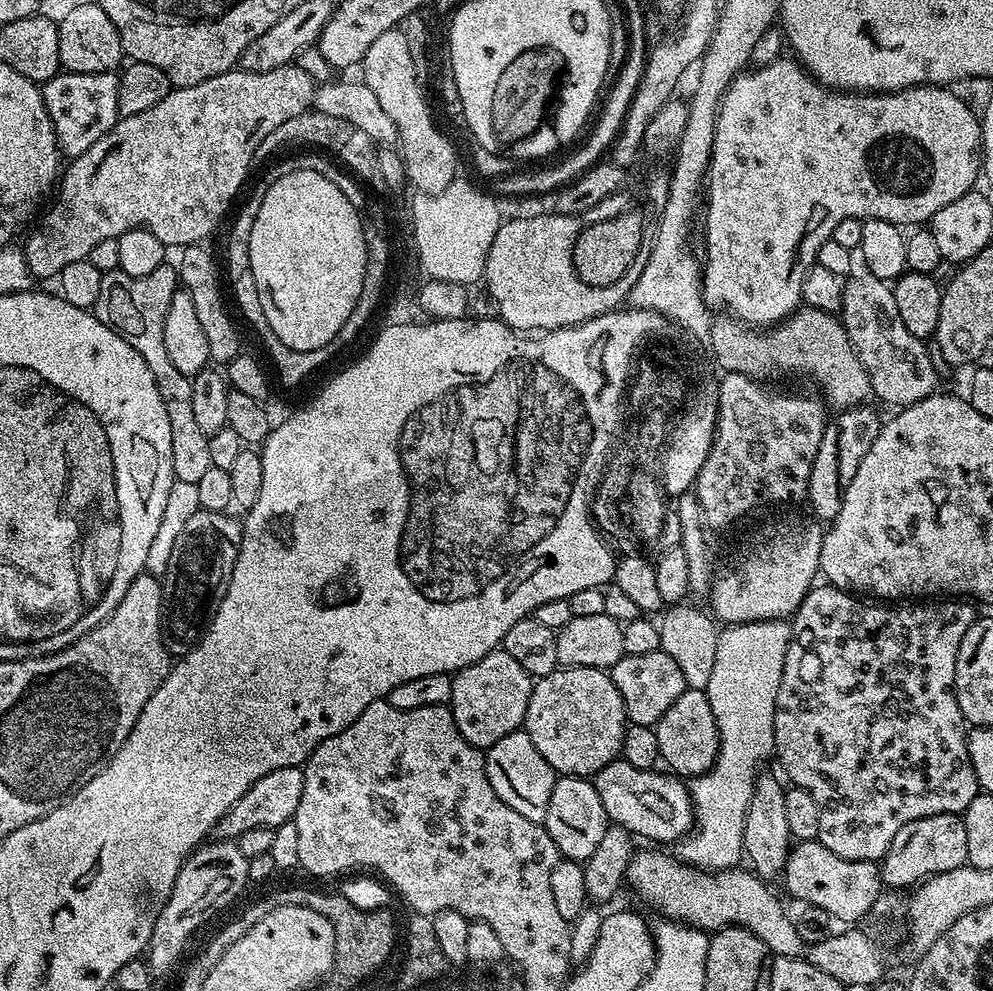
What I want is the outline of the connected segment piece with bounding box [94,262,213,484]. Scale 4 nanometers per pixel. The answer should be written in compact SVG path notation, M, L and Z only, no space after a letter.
M168 262L158 266L158 270L153 270L150 274L142 274L141 276L131 276L119 270L106 272L102 278L102 287L98 289L98 302L94 314L98 318L98 322L102 322L110 330L117 332L126 342L130 342L130 346L134 346L134 350L138 350L138 354L142 354L142 362L146 362L146 366L150 366L150 374L154 374L158 394L162 394L162 406L166 406L166 418L170 418L173 477L182 482L197 484L206 475L206 470L213 467L210 462L209 436L202 434L198 421L194 419L194 394L190 390L191 379L171 364L170 358L166 354L166 341L162 338L162 330L166 330L166 310L170 310L170 298L174 298L177 290L178 272L173 265L171 268L171 263Z

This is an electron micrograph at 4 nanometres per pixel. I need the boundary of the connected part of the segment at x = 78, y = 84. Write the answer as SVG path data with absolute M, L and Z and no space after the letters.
M61 71L43 81L42 91L46 110L50 114L50 122L54 126L56 143L65 157L80 156L98 138L102 138L115 126L120 111L118 110L118 82L116 72L95 72L82 74L81 72Z

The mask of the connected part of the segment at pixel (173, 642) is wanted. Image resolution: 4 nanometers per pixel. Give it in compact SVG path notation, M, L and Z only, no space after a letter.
M201 508L187 519L182 534L178 535L178 540L174 543L174 550L171 551L169 564L162 577L164 597L160 607L160 637L164 640L166 650L173 657L185 656L190 649L200 643L201 636L208 629L208 624L214 618L234 576L234 566L243 533L241 521L235 520L228 512L211 512Z

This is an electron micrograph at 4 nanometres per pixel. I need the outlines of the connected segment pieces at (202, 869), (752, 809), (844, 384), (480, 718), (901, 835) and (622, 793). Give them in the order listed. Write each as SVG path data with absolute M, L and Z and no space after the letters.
M228 838L205 842L180 867L166 906L154 922L154 934L146 949L146 958L153 973L168 972L177 962L188 938L215 908L224 908L249 883L248 862L238 846Z
M768 770L761 771L754 782L754 794L746 810L746 826L742 830L744 839L744 856L761 880L772 882L772 879L783 877L784 868L788 865L788 854L794 841L786 819L785 785L780 785L779 775L771 776Z
M804 306L767 330L720 318L710 329L711 340L712 352L724 372L741 372L753 378L765 378L775 372L813 376L820 383L823 399L836 410L863 405L867 401L864 399L872 396L870 378L856 357L843 323L833 313Z
M502 650L488 652L478 662L461 668L452 676L450 707L462 738L478 749L487 750L498 738L517 731L526 718L533 683L533 677Z
M955 812L934 814L906 822L906 826L894 834L894 842L890 842L883 860L879 861L880 879L887 887L889 884L892 888L911 889L938 872L963 868L967 864L966 826L963 819Z
M617 758L602 766L594 783L598 798L602 798L602 807L613 825L627 829L633 837L645 836L648 840L661 840L671 845L683 840L694 827L692 793L681 777L660 771L630 766L630 762Z

